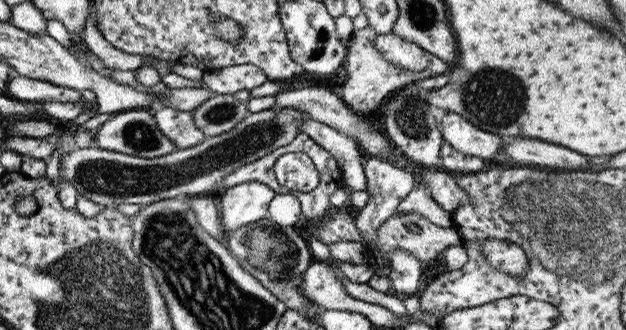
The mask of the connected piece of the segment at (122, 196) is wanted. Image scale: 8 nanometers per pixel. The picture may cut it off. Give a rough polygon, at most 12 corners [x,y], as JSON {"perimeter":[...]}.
{"perimeter":[[277,107],[144,159],[70,148],[61,178],[101,208],[205,196],[287,145],[307,113]]}

